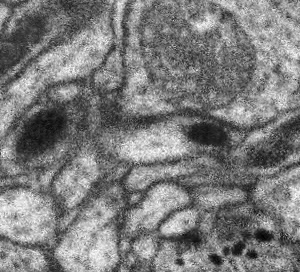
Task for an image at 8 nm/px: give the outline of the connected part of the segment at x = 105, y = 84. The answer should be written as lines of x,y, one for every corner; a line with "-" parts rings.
115,49
111,52
101,66
92,76
91,87
103,94
125,87
125,79
127,79
127,70
123,65
123,51

